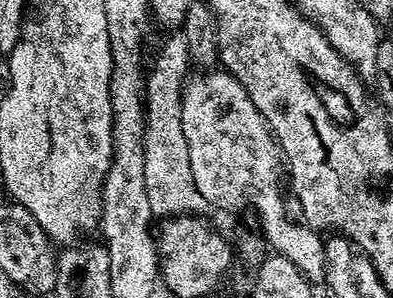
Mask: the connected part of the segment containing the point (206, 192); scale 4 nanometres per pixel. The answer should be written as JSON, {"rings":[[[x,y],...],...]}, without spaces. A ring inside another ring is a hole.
{"rings":[[[201,70],[196,73],[198,76],[190,75],[184,81],[182,90],[182,128],[183,137],[187,140],[188,161],[191,166],[191,178],[193,179],[194,190],[205,200],[206,205],[217,208],[226,208],[233,212],[236,208],[245,208],[250,204],[257,211],[261,219],[259,225],[263,233],[266,245],[276,255],[283,256],[292,262],[306,281],[324,281],[325,274],[325,240],[320,231],[314,230],[304,223],[296,224],[293,220],[285,220],[281,213],[281,200],[277,197],[277,183],[283,180],[283,157],[273,139],[273,133],[269,125],[261,116],[259,110],[255,110],[255,102],[243,90],[243,86],[224,70]]]}

